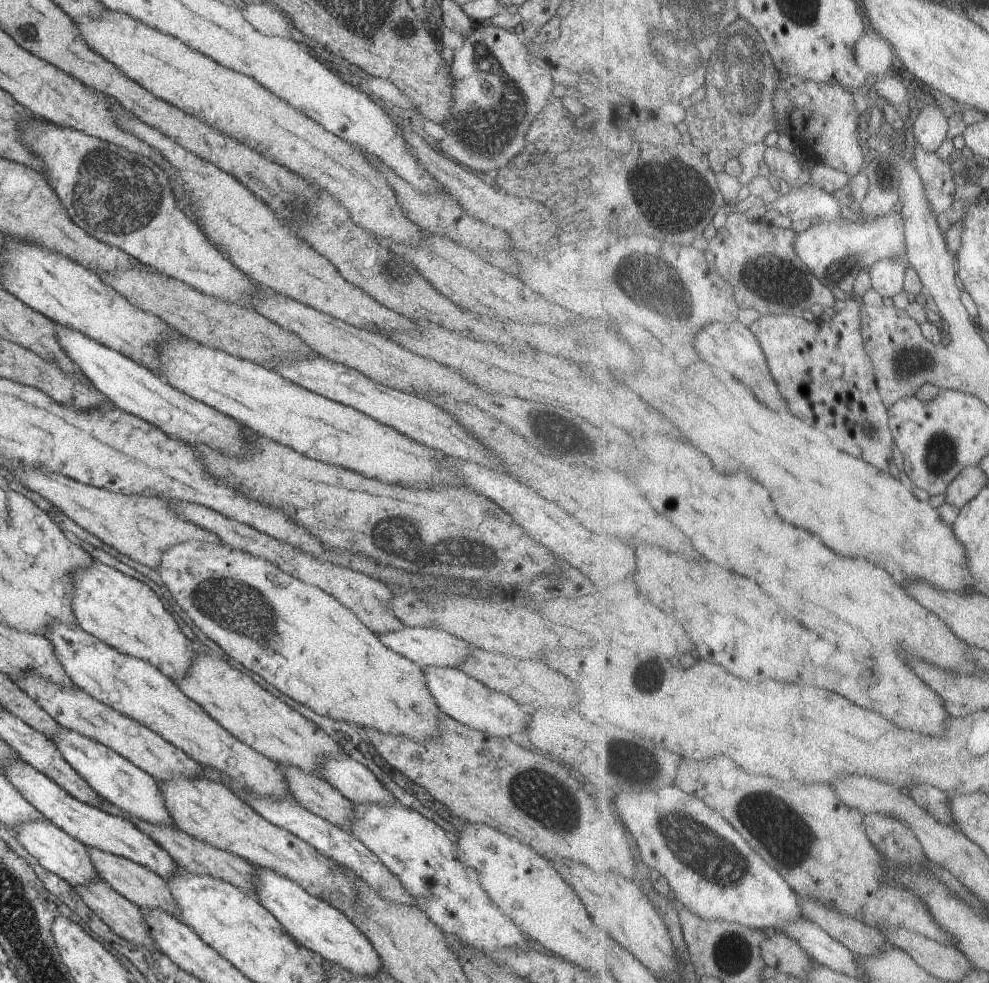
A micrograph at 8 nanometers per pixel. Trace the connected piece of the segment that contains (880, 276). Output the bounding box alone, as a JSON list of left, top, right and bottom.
[872,258,909,296]

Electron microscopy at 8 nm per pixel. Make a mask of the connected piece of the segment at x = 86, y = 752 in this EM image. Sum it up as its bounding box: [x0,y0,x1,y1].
[51,727,177,827]

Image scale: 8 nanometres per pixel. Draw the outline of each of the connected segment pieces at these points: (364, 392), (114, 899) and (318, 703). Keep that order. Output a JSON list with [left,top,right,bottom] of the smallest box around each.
[[270,356,494,468],[75,878,156,948],[157,544,441,742]]

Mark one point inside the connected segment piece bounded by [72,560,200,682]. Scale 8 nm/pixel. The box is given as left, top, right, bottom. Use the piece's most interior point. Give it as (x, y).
(120, 611)

